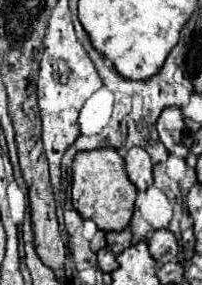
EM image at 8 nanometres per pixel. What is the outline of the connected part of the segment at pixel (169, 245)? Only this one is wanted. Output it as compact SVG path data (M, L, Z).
M156 229L148 237L148 249L150 249L152 257L158 261L158 265L164 265L164 263L170 263L170 261L176 259L176 255L178 255L178 241L176 241L172 231Z

